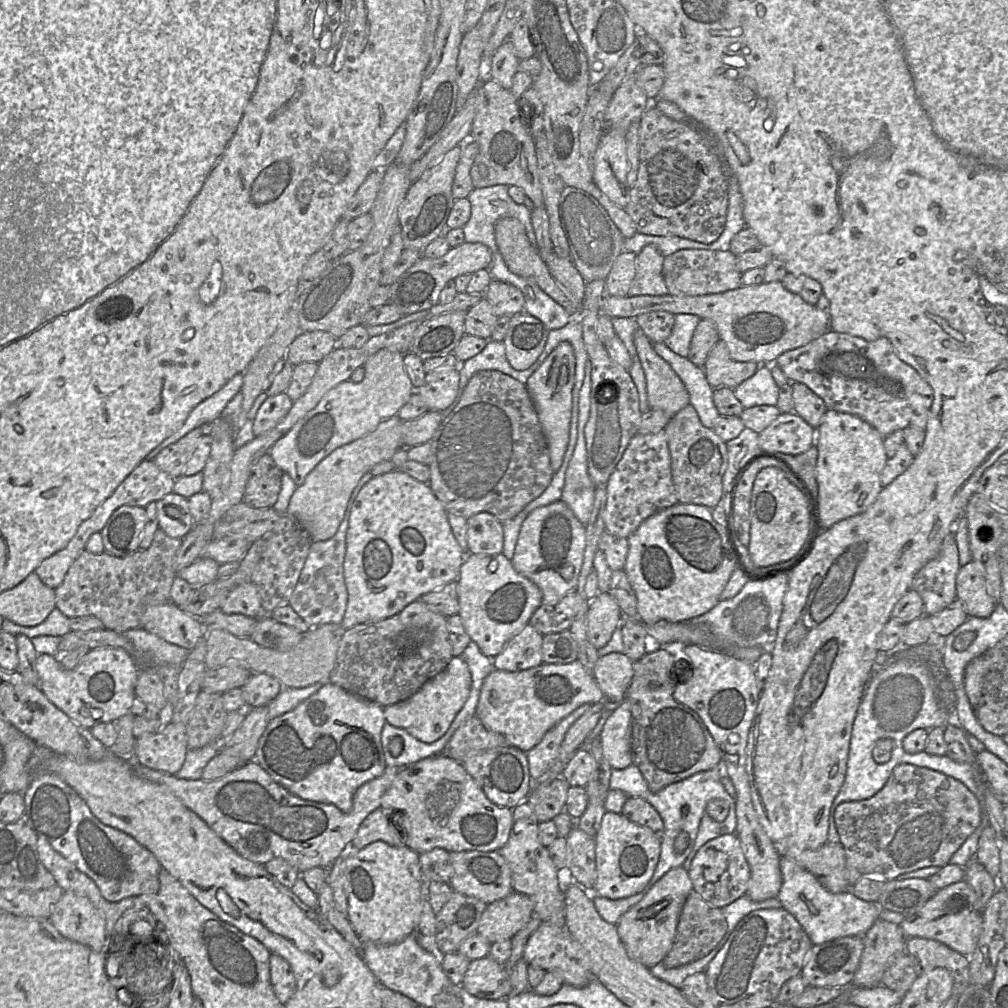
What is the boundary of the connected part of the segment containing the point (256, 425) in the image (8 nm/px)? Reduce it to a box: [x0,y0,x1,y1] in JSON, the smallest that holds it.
[253,392,293,437]

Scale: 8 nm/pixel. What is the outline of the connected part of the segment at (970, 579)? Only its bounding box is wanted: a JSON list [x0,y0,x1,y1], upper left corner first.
[956,561,996,618]

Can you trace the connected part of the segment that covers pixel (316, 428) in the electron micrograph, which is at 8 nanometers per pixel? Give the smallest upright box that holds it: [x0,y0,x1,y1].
[269,349,415,486]

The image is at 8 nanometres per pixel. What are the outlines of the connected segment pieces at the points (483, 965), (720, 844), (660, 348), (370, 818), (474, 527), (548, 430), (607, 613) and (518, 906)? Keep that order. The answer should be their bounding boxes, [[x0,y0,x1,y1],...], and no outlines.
[[460,955,512,999],[688,834,750,908],[653,343,720,427],[351,808,406,850],[467,512,502,555],[525,341,574,472],[586,592,626,649],[476,891,533,943]]

